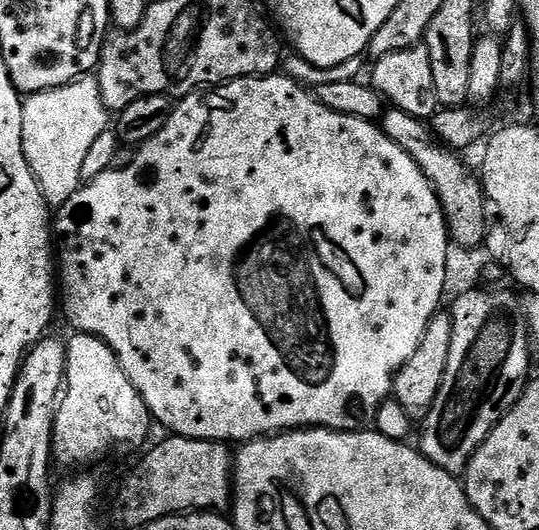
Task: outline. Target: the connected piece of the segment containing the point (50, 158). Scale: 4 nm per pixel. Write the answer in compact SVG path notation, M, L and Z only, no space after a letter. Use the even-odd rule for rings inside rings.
M86 76L77 78L67 86L60 86L54 90L44 90L38 94L30 94L24 99L23 108L23 152L27 156L27 164L41 184L41 191L45 193L45 200L50 207L60 208L83 184L83 160L87 160L87 152L91 152L91 144L103 136L103 132L110 129L111 114L105 108L105 101L96 77Z

